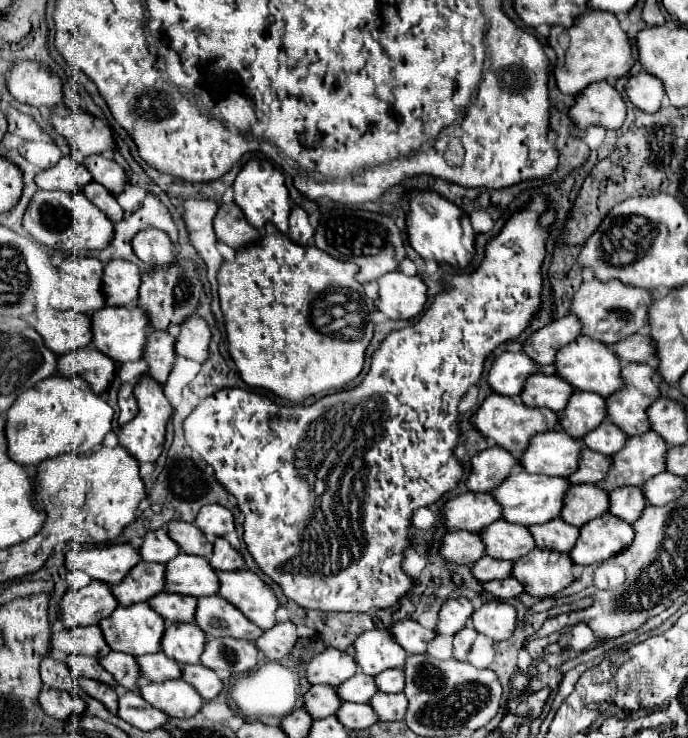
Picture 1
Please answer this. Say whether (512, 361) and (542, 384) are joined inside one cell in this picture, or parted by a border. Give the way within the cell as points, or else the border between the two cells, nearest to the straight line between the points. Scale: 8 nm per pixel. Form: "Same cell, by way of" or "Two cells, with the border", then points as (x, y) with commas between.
Two cells, with the border (519, 399), (522, 387), (525, 385), (525, 380), (527, 378), (530, 378), (533, 374), (536, 373), (545, 373), (548, 375), (553, 374)

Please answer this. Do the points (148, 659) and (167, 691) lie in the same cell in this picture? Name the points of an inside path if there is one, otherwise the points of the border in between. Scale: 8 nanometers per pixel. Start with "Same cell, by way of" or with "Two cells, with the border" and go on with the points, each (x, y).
Two cells, with the border (139, 687), (143, 684), (159, 684), (161, 682), (166, 682), (172, 679), (181, 679)

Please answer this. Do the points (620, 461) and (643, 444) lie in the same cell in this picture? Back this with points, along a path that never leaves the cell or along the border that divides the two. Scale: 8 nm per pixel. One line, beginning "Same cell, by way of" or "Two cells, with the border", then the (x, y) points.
Same cell, by way of (619, 460)

